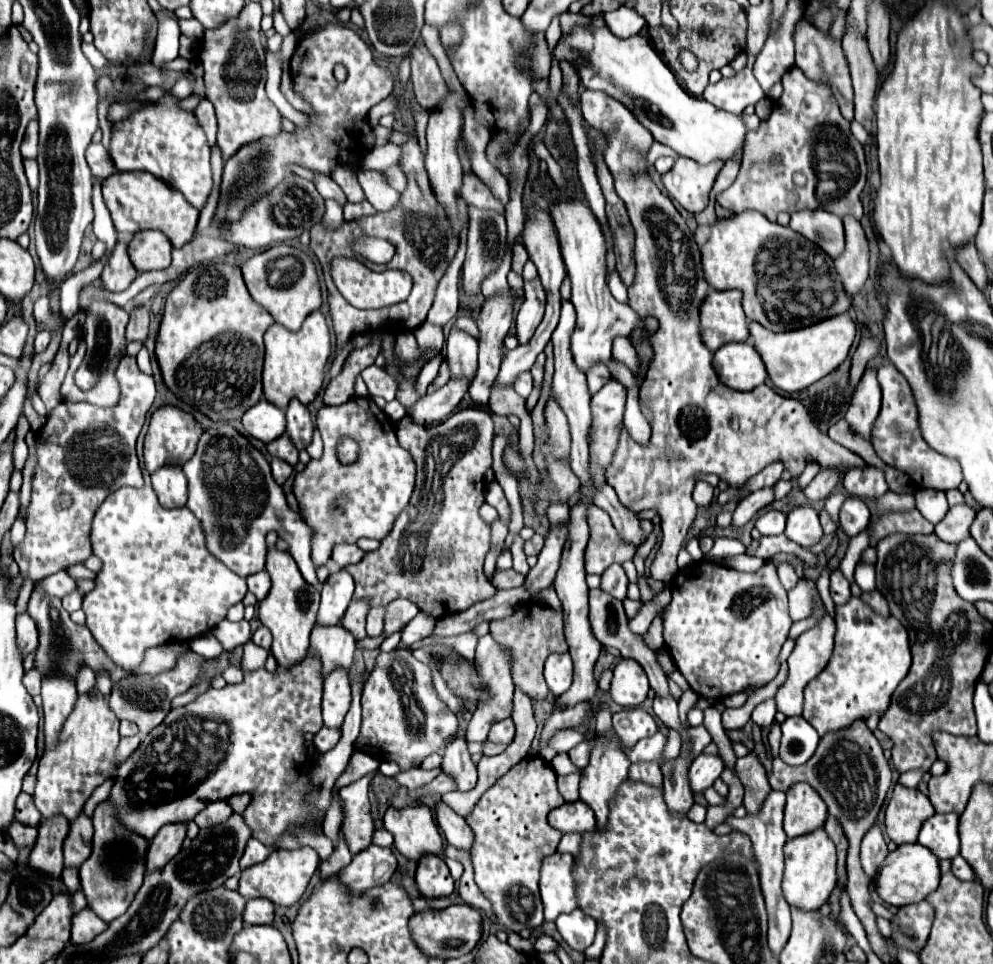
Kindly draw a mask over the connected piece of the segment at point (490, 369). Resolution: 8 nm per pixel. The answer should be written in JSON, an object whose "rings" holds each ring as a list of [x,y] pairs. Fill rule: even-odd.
{"rings":[[[512,290],[512,296],[510,298],[496,298],[496,300],[490,300],[482,306],[480,310],[480,316],[476,320],[478,324],[478,330],[480,330],[480,336],[478,336],[478,344],[480,344],[480,364],[478,364],[478,372],[476,372],[476,378],[468,390],[470,394],[470,400],[476,408],[484,408],[488,404],[488,396],[490,396],[490,386],[500,370],[500,362],[502,362],[502,346],[504,346],[504,338],[510,330],[510,322],[512,322],[512,306],[514,306],[514,298],[522,296],[522,290]]]}

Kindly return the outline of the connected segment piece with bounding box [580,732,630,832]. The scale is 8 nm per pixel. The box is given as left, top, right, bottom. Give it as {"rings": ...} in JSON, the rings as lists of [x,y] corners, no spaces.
{"rings":[[[614,732],[606,734],[604,736],[608,742],[604,746],[596,746],[590,754],[590,764],[584,768],[584,774],[582,774],[582,782],[580,782],[580,800],[586,802],[594,814],[596,814],[596,822],[598,822],[598,828],[600,832],[606,830],[606,822],[608,822],[608,814],[610,814],[610,800],[618,794],[620,790],[620,784],[628,780],[628,768],[630,768],[630,762],[626,758],[626,754],[618,748],[618,742],[610,738],[616,738]]]}

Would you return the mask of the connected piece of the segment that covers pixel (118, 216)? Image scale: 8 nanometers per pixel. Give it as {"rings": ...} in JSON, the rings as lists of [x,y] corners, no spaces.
{"rings":[[[116,172],[102,182],[102,194],[118,232],[136,234],[140,230],[160,230],[170,238],[174,248],[184,246],[194,236],[198,210],[184,198],[184,194],[180,194],[180,190],[148,172]]]}

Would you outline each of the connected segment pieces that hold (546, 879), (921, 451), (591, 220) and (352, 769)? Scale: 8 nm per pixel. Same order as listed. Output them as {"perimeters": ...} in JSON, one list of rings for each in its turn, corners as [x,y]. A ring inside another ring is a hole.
{"perimeters":[[[[552,854],[542,860],[542,876],[540,876],[540,894],[542,894],[542,904],[544,904],[544,920],[546,922],[556,922],[560,914],[570,914],[572,910],[578,908],[576,902],[576,882],[574,882],[574,858],[570,854]]],[[[884,364],[878,368],[878,382],[882,388],[882,410],[874,424],[872,444],[876,454],[892,468],[910,476],[914,488],[934,488],[934,490],[952,490],[962,482],[962,472],[958,462],[934,452],[920,434],[918,410],[908,386],[908,380],[892,366]]],[[[566,202],[550,208],[554,226],[558,230],[562,258],[566,264],[566,272],[572,284],[570,302],[576,308],[576,326],[572,332],[572,358],[576,366],[586,374],[590,368],[598,364],[606,364],[612,358],[612,338],[627,336],[638,326],[638,314],[628,306],[620,304],[612,298],[606,284],[606,242],[602,236],[602,228],[588,208],[586,202]]],[[[356,752],[354,756],[352,756],[352,760],[350,760],[350,766],[346,768],[346,772],[338,778],[338,782],[336,782],[336,786],[334,786],[334,790],[340,790],[342,786],[348,786],[348,784],[352,784],[354,780],[358,780],[360,776],[364,776],[366,772],[372,772],[372,770],[376,770],[380,766],[380,762],[378,760],[372,760],[368,754],[364,754],[364,752]]]]}

